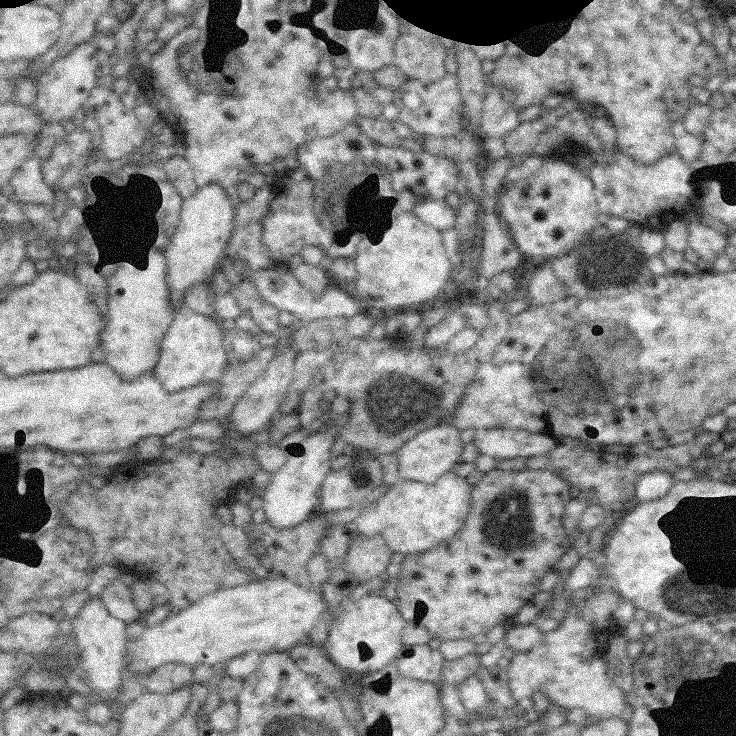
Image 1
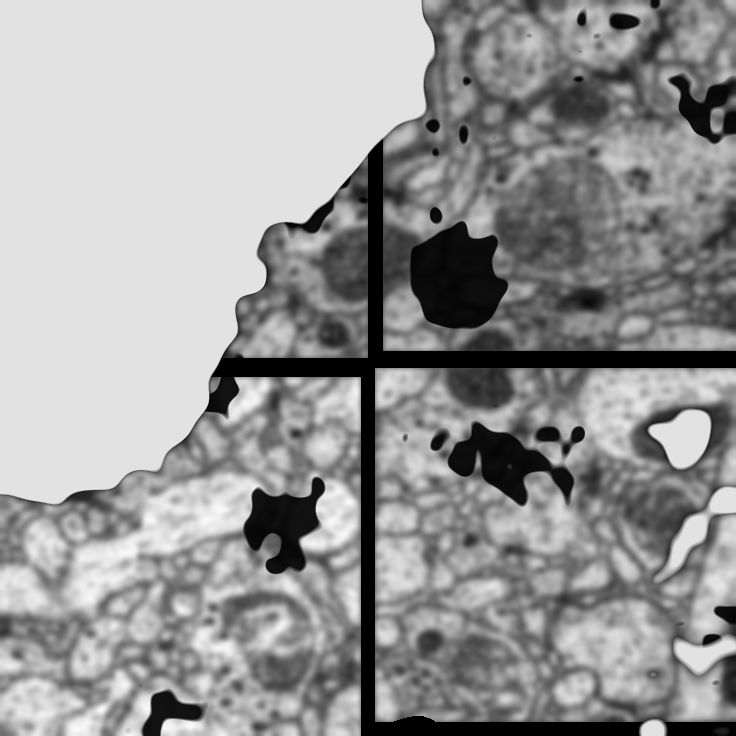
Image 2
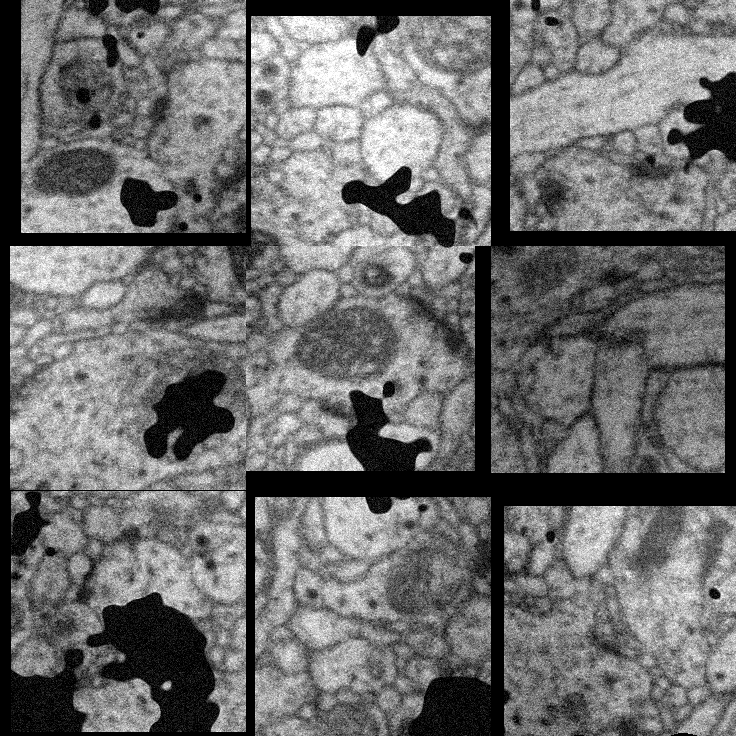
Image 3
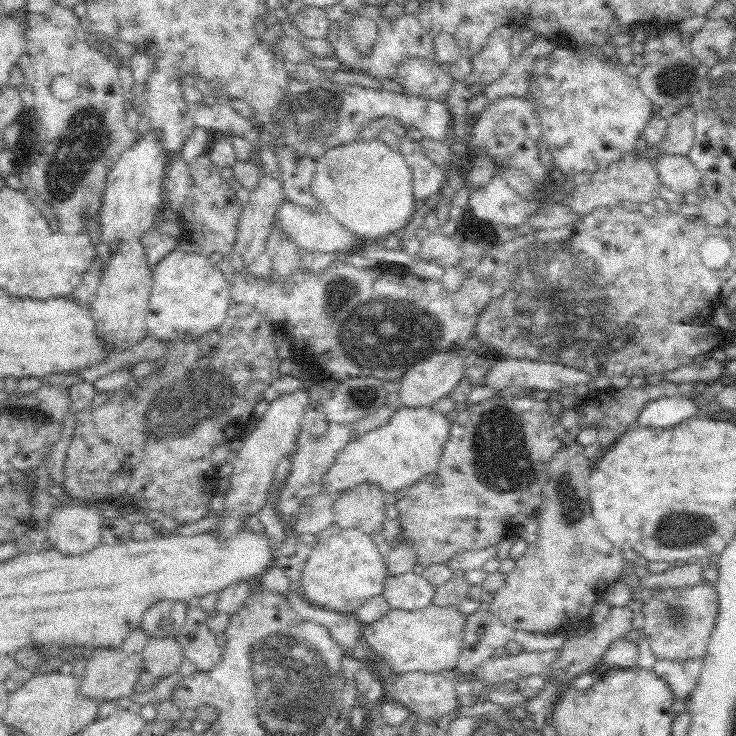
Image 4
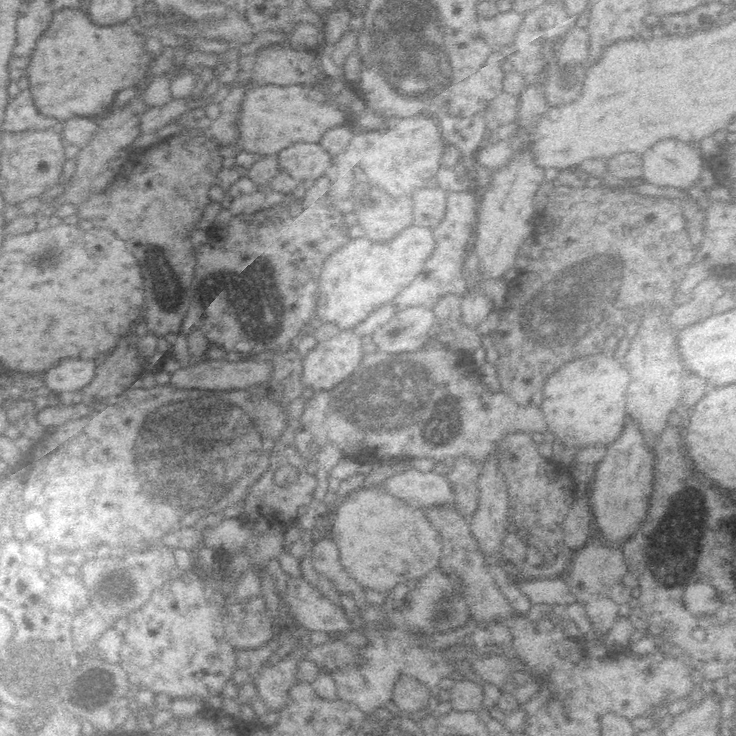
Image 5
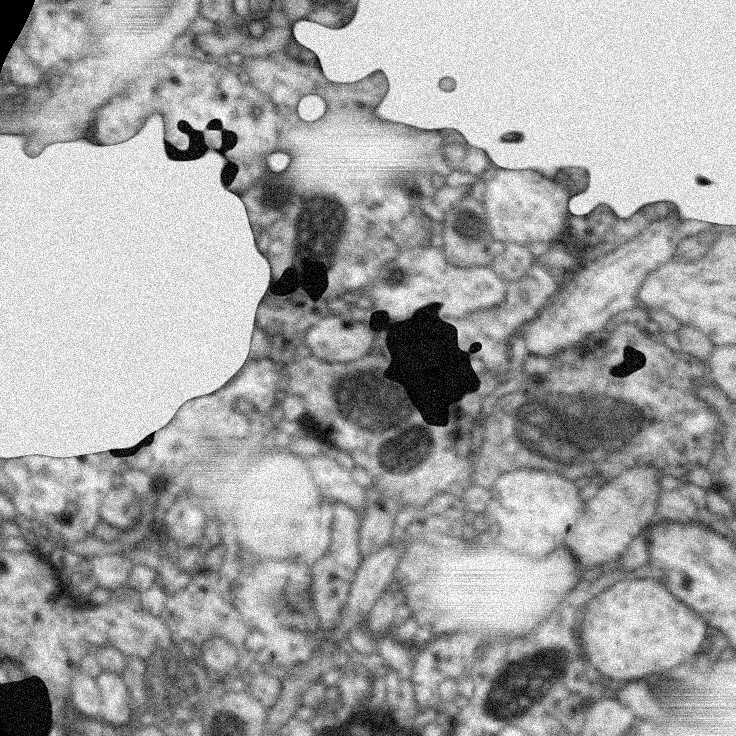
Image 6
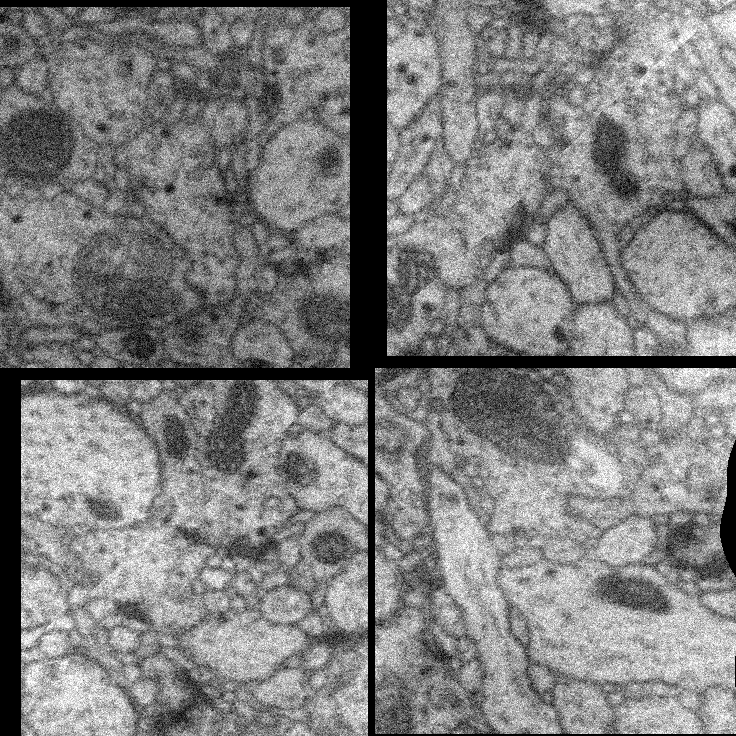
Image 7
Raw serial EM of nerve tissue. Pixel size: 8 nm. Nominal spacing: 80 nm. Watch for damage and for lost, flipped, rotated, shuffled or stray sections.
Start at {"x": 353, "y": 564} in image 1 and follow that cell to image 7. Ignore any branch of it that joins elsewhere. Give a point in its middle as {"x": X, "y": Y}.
{"x": 327, "y": 540}

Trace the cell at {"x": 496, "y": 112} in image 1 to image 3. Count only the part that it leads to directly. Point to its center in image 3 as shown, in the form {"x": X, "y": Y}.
{"x": 290, "y": 654}

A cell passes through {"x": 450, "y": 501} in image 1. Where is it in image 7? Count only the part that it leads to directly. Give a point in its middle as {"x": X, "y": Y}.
{"x": 319, "y": 476}

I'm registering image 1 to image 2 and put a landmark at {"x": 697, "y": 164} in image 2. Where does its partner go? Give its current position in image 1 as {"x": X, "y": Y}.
{"x": 728, "y": 323}

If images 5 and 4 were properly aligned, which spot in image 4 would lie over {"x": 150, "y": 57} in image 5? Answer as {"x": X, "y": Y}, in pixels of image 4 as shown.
{"x": 550, "y": 714}

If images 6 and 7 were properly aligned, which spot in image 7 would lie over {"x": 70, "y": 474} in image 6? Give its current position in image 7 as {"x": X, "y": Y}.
{"x": 106, "y": 98}

